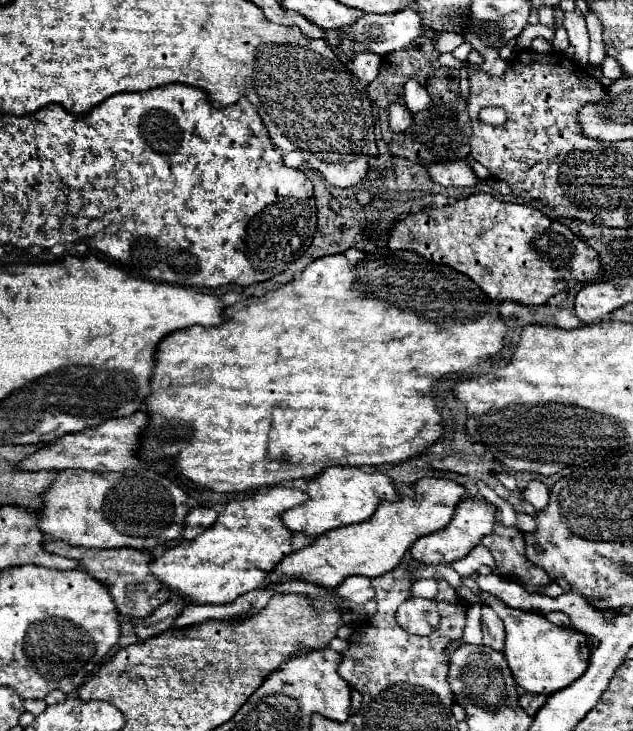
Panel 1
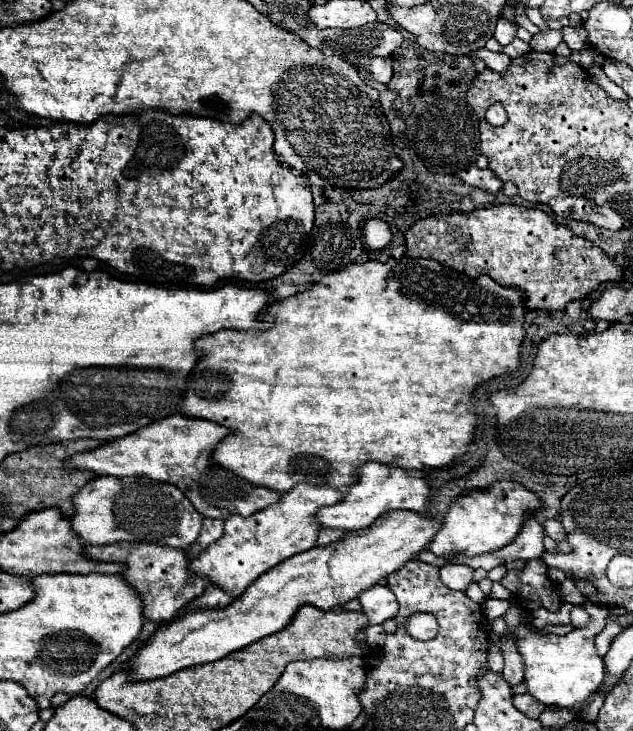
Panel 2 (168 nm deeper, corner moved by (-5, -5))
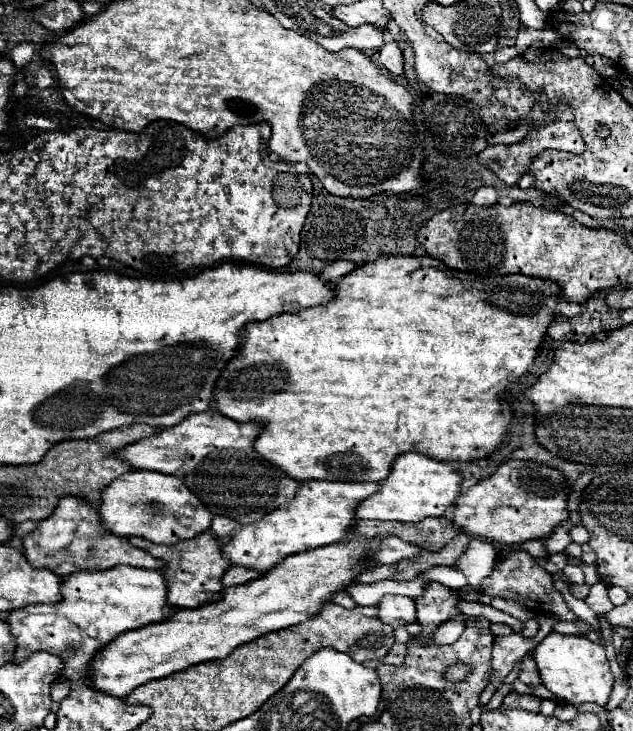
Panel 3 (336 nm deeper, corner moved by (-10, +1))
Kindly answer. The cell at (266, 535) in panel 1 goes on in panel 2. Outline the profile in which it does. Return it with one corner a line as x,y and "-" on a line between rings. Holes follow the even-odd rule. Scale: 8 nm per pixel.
296,485
292,491
280,495
280,499
250,515
232,515
226,519
224,535
208,545
192,563
190,571
198,577
208,579
210,583
218,585
222,591
240,597
246,587
256,581
262,573
270,571
290,555
298,555
302,551
308,551
316,545
316,537
320,531
318,521
314,519
314,513
318,507
334,505
342,499
342,493
330,487
316,487
316,485

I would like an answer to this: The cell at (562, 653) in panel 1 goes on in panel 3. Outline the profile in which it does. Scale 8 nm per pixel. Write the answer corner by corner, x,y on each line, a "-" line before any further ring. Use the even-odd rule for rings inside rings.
549,633
535,647
533,659
537,661
537,669
541,673
543,685
551,693
567,699
569,703
597,703
601,707
607,705
609,695
613,691
613,673
609,669
609,661
605,657
603,645
577,635

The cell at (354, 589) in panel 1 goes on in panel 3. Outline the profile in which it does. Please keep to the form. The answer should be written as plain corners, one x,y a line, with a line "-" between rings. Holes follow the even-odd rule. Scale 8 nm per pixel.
385,595
381,599
381,603
377,605
379,609
379,619
387,625
401,627
401,625
409,625
417,621
415,615
415,601
407,599
407,597
399,597
399,595

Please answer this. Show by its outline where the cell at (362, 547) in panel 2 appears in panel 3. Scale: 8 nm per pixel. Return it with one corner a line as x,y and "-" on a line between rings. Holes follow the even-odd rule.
353,539
319,547
303,555
291,555
291,559
285,559
279,567
273,567
259,579
239,587
227,587
217,603
207,603
197,609
181,609
167,621
145,625
115,637
115,641
97,651
91,661
89,679
93,689
125,699
135,687
147,681
163,679
203,661
223,659
235,647
249,643
255,637
311,619
311,615
321,611
323,601
333,593
343,591
353,583
355,575
361,573
367,543
369,541

